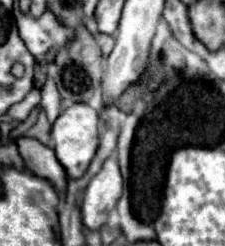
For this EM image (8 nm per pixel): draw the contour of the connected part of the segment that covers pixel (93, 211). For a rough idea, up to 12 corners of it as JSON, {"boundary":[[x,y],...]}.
{"boundary":[[115,156],[107,158],[83,198],[83,224],[99,230],[123,194]]}

